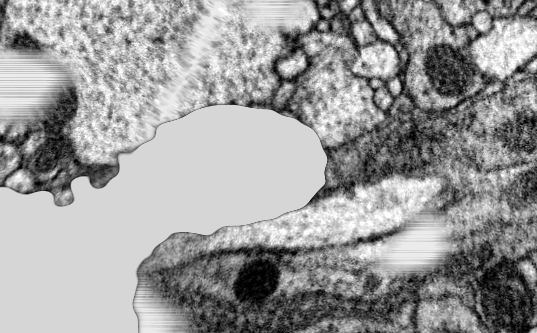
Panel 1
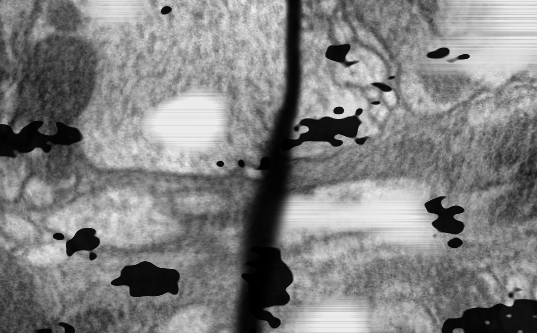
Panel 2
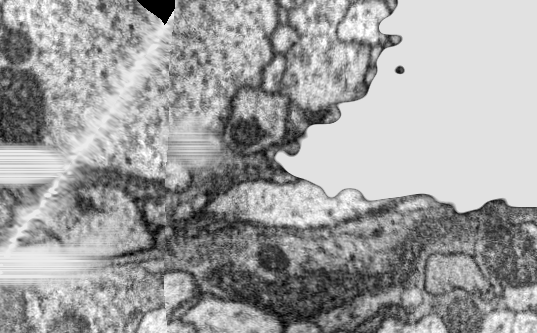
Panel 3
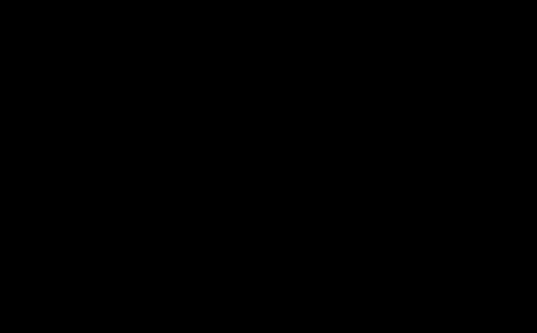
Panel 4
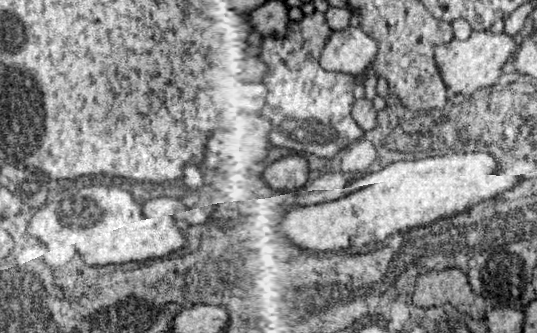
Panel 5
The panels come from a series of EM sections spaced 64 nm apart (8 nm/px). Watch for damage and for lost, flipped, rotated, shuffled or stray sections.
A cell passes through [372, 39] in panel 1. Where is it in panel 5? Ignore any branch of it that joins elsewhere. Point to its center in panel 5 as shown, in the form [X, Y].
[339, 19]

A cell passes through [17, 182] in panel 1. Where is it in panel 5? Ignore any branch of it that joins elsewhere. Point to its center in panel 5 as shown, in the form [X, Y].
[5, 204]

